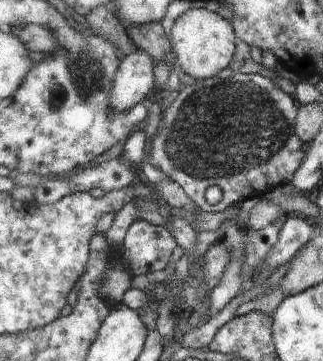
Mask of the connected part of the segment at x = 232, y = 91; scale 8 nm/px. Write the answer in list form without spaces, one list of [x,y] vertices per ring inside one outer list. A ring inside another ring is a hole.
[[[264,72],[234,73],[225,79],[213,76],[196,80],[192,85],[182,85],[170,104],[162,113],[161,124],[151,139],[145,162],[154,165],[159,173],[180,185],[201,211],[221,212],[237,207],[252,197],[262,196],[271,187],[289,183],[303,163],[305,153],[301,151],[301,139],[295,137],[293,131],[297,109],[291,97],[283,93]],[[211,185],[217,185],[223,194],[221,201],[215,205],[205,200],[205,191]]]

